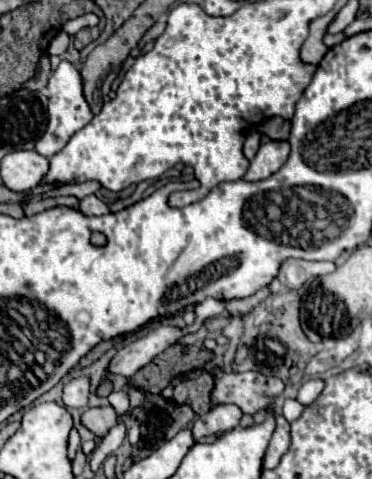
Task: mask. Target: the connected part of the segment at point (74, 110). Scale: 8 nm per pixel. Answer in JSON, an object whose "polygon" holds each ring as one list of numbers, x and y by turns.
{"polygon":[[62,60,58,64,58,68,52,72,46,90,48,90,46,94,48,94,48,118,50,120,48,120,48,130,36,142,36,152,40,152,46,158,52,158,68,144,68,140,72,138,74,132,78,132,80,128,84,128,92,120,92,112,90,112,90,106,82,94,82,76,76,70,76,66,68,60]]}

